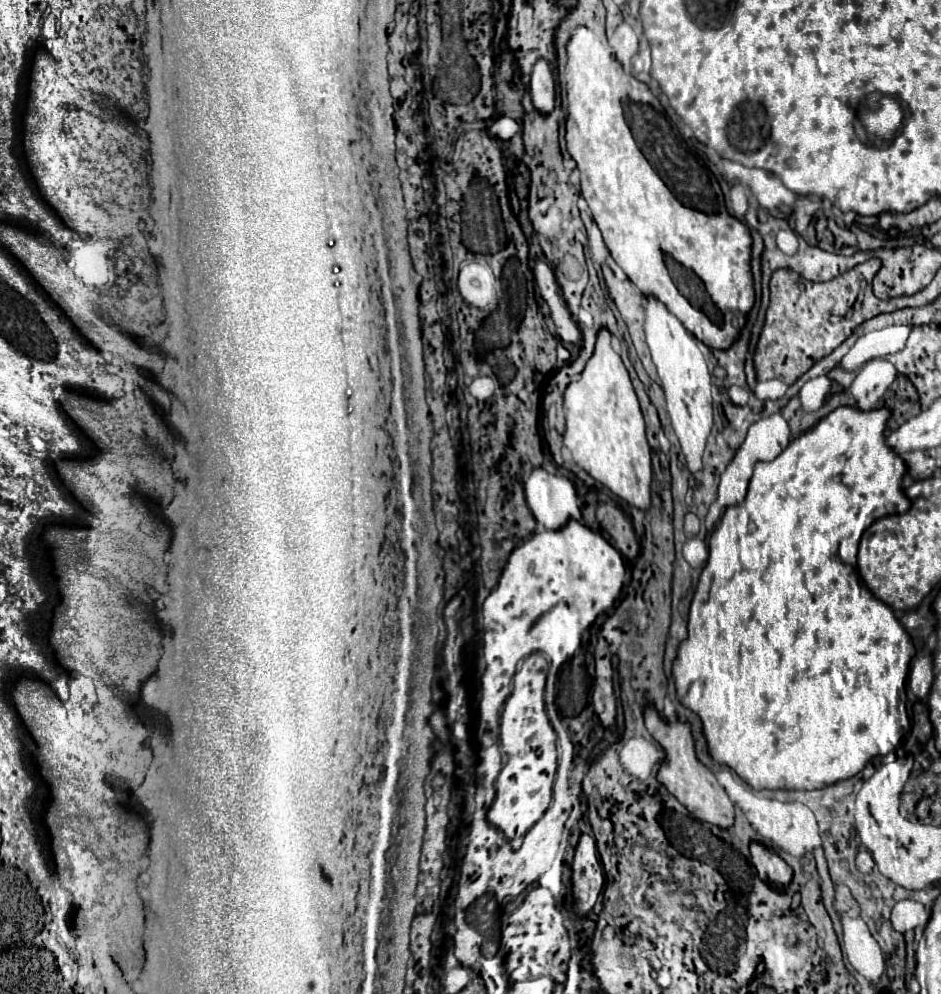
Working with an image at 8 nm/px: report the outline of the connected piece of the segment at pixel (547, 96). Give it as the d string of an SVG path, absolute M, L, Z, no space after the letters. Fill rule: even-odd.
M539 58L531 72L531 98L541 114L549 114L555 104L553 70L545 58Z

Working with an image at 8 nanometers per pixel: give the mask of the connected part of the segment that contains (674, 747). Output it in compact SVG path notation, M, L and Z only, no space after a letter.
M645 706L643 718L645 718L647 732L665 750L665 758L657 770L657 780L699 820L711 822L719 828L729 828L733 824L733 802L729 800L727 792L717 782L715 774L707 766L703 766L703 762L699 762L695 754L695 740L691 736L691 724L681 722L681 720L671 724L665 718L661 718L653 706Z

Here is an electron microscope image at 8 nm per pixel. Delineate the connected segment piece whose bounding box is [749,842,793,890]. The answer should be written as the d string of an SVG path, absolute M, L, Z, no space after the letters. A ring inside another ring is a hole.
M751 842L749 852L751 852L751 864L755 866L763 882L767 882L777 890L783 890L789 884L789 878L793 878L793 870L779 854L771 852L761 842Z

